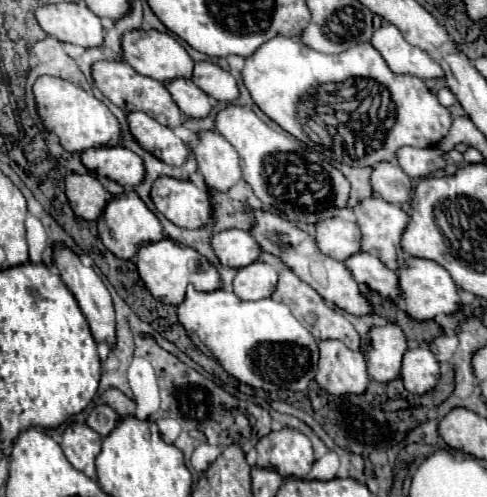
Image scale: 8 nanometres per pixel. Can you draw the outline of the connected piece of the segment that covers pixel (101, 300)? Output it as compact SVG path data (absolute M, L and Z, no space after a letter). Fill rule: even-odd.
M53 243L53 265L55 265L55 271L59 271L65 285L75 295L83 315L89 321L89 327L91 327L91 333L93 333L95 341L97 343L99 341L113 343L115 341L115 311L113 311L113 303L111 303L111 295L109 295L105 283L101 281L101 277L93 271L93 267L83 265L79 255L75 251L71 251L65 243Z

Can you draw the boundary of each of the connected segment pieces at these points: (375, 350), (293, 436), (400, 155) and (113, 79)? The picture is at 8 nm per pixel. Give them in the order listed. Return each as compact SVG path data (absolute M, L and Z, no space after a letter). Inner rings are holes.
M387 323L369 331L371 347L367 353L369 375L377 381L389 383L399 377L401 361L407 351L407 339L399 325Z
M283 427L281 431L271 431L267 437L261 437L257 443L257 451L259 451L259 459L257 459L259 467L273 467L281 475L295 475L301 479L307 477L315 461L311 441L301 431L291 427Z
M401 147L397 151L397 163L411 179L423 179L423 177L429 177L429 175L445 169L447 159L441 149Z
M99 61L93 65L93 79L95 85L99 87L99 91L117 107L121 107L123 111L143 111L149 117L153 117L155 121L159 121L161 125L167 125L171 129L179 127L183 123L183 113L177 107L177 103L171 99L171 93L165 89L163 83L143 77L139 75L133 67L129 67L129 63L125 61Z

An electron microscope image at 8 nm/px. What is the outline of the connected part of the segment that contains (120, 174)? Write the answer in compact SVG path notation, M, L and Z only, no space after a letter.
M97 147L83 151L83 165L123 187L135 187L145 179L145 163L125 147Z

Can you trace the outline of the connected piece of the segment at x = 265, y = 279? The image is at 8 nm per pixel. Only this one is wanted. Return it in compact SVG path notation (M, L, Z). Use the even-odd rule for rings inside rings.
M261 261L241 267L235 275L235 281L233 281L235 295L241 299L247 299L247 301L271 297L271 293L275 291L275 285L277 285L275 269L267 263L261 263Z

